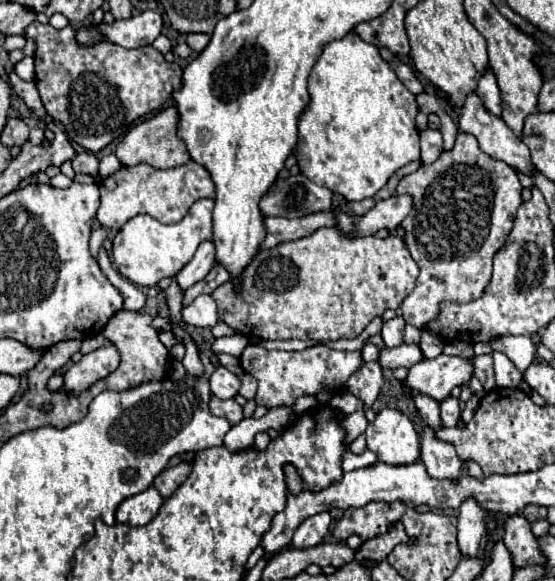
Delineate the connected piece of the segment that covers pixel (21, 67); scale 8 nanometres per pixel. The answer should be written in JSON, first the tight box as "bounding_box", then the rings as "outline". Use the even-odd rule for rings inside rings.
{"bounding_box":[16,57,34,81],"outline":[[[24,57],[22,61],[16,63],[16,73],[22,81],[34,81],[34,59]]]}

